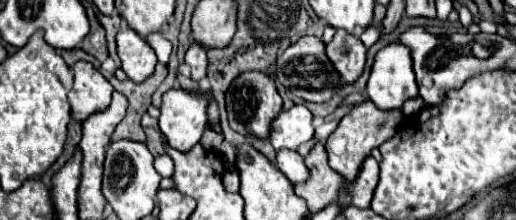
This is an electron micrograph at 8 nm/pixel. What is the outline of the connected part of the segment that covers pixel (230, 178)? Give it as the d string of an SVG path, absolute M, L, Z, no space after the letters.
M226 171L223 175L223 184L227 192L237 193L240 188L240 178L238 171Z

